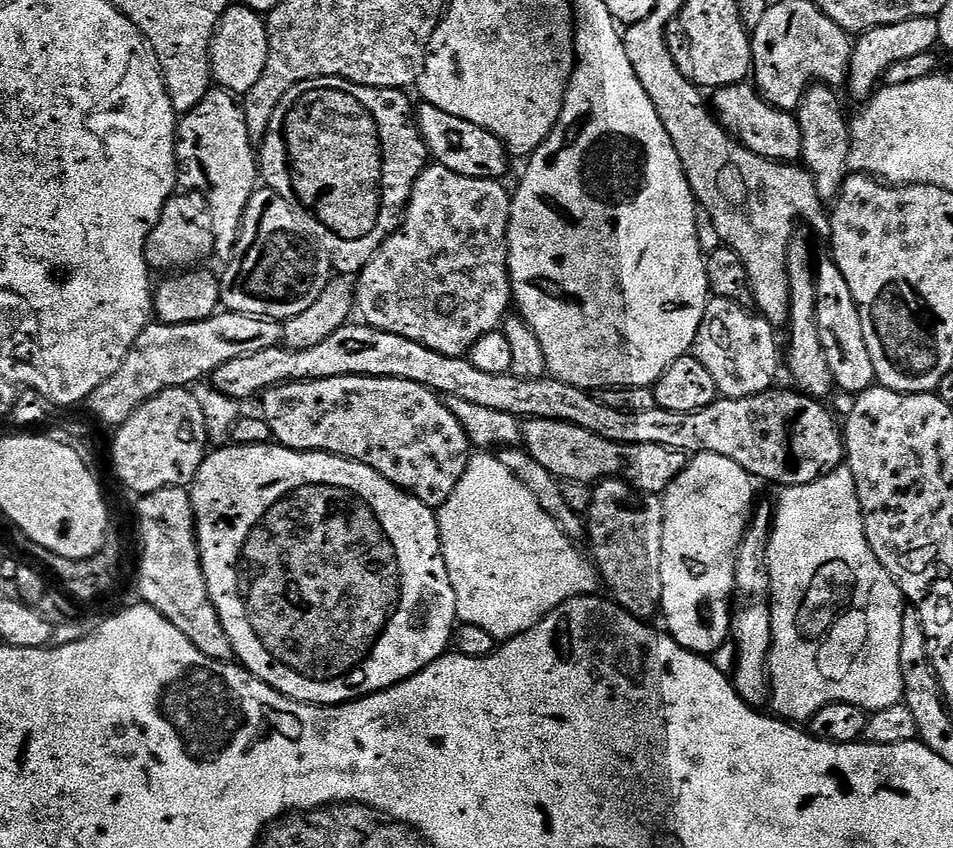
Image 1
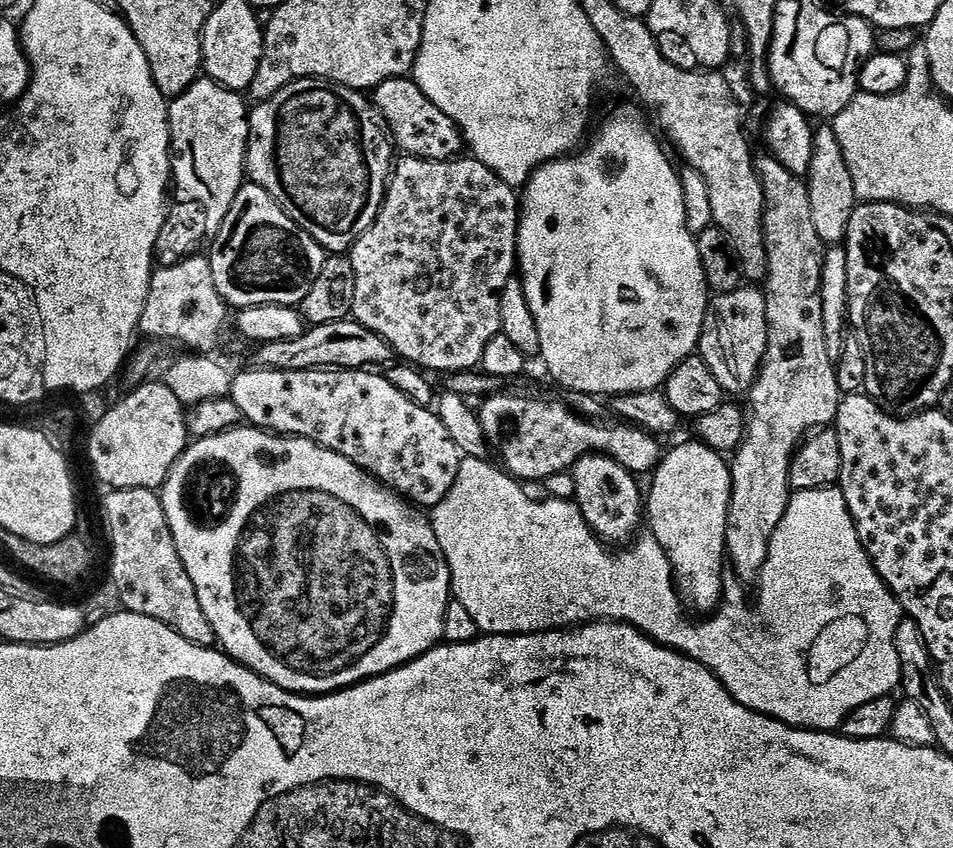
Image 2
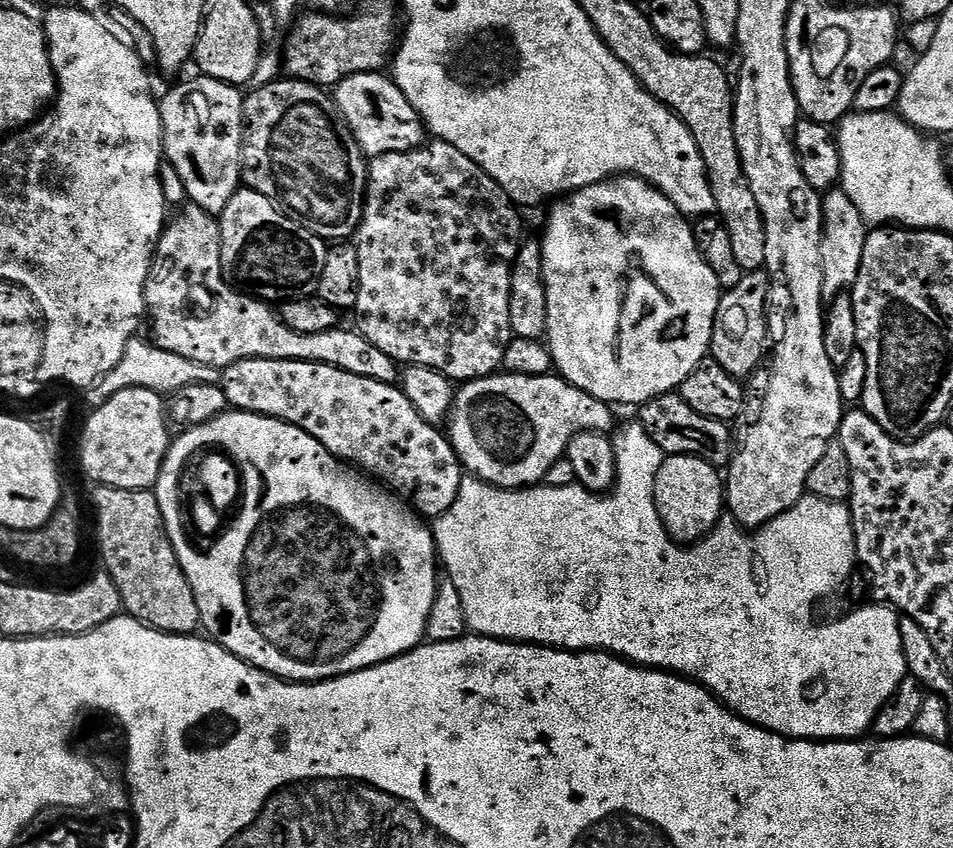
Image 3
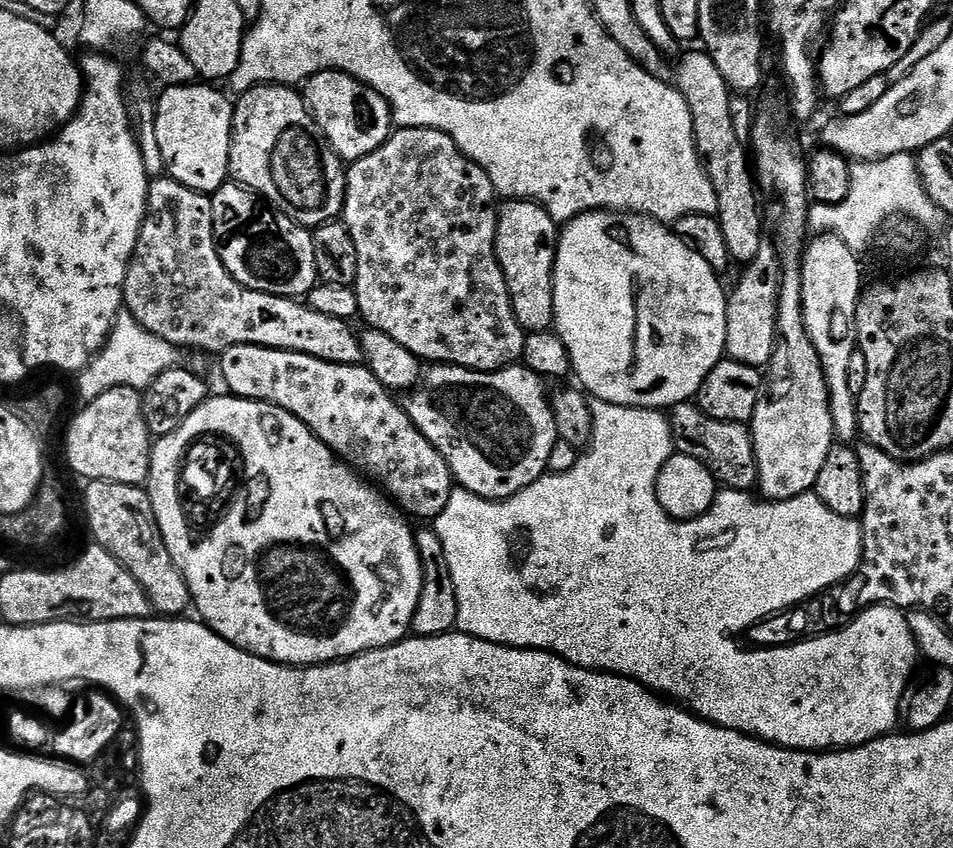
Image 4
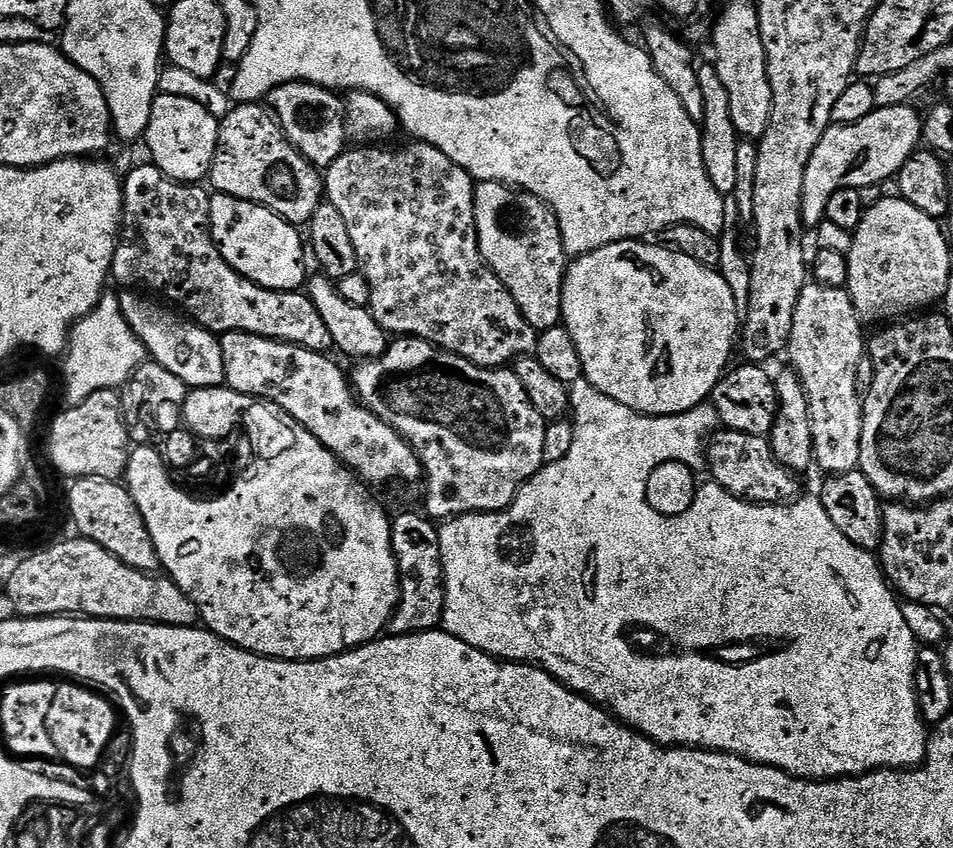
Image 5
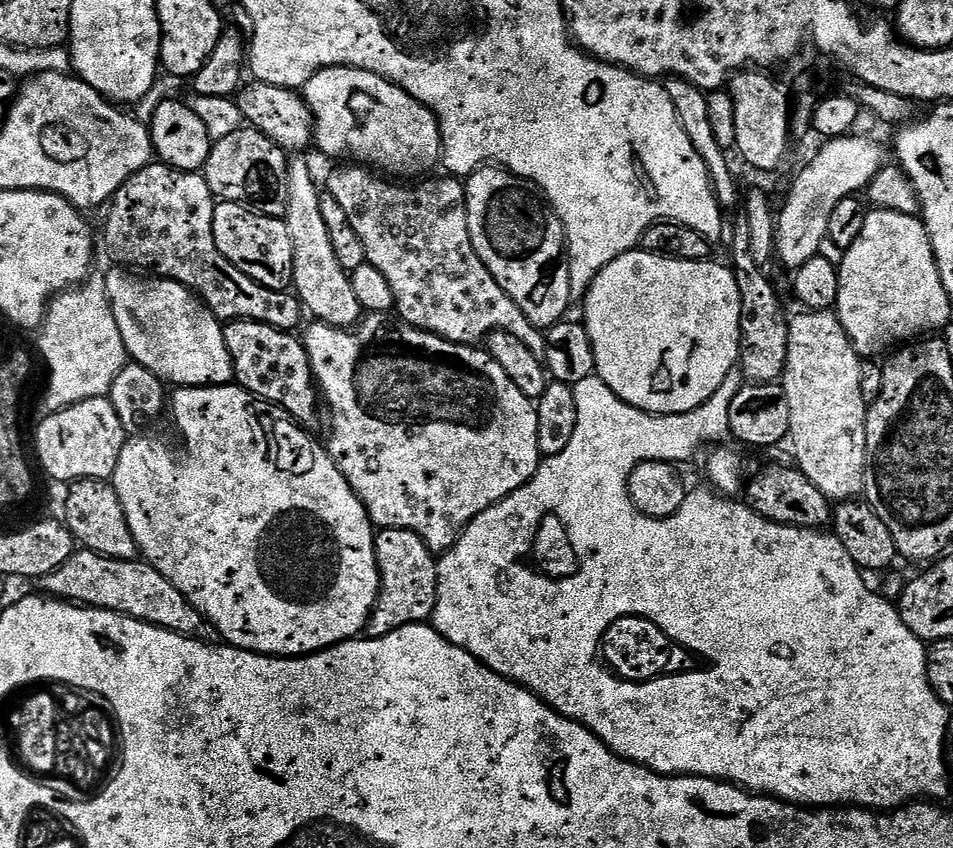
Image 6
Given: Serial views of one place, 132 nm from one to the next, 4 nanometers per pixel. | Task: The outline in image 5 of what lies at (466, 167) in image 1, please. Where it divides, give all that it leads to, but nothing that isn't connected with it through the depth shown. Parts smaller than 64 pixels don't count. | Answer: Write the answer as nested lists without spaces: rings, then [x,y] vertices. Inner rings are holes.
[[[295,80],[272,91],[270,108],[286,138],[318,169],[326,170],[349,147],[346,104],[335,91]]]

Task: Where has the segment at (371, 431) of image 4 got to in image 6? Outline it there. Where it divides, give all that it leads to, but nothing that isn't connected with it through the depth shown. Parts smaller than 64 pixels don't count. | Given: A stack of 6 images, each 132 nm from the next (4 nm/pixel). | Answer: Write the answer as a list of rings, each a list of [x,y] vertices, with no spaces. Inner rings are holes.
[[[234,320],[224,324],[226,346],[230,350],[234,380],[239,387],[252,392],[262,400],[269,400],[273,406],[285,408],[289,417],[297,421],[312,420],[316,416],[316,398],[318,402],[318,383],[313,375],[312,363],[303,343],[296,340],[291,331],[272,328],[269,324],[260,324],[256,320]]]

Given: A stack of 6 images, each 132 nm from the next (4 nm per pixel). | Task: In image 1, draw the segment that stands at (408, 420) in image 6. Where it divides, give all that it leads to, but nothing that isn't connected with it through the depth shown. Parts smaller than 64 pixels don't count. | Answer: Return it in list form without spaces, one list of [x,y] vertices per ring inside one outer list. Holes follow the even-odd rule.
[[[530,420],[522,428],[522,444],[528,453],[550,474],[554,474],[560,480],[577,480],[583,484],[592,486],[601,480],[623,477],[641,494],[662,494],[674,482],[674,478],[686,466],[685,453],[667,448],[666,446],[654,446],[653,444],[619,444],[610,442],[606,438],[598,438],[598,434],[590,434],[590,430],[582,430],[573,424],[567,424],[561,420]]]

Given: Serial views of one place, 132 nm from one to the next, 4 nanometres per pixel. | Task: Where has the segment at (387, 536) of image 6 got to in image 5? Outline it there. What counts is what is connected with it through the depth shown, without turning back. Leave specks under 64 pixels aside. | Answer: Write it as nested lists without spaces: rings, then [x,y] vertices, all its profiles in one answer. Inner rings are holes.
[[[404,512],[392,520],[392,552],[400,571],[400,601],[387,627],[393,636],[409,636],[415,632],[439,629],[444,618],[446,590],[440,530],[427,515],[417,512]]]

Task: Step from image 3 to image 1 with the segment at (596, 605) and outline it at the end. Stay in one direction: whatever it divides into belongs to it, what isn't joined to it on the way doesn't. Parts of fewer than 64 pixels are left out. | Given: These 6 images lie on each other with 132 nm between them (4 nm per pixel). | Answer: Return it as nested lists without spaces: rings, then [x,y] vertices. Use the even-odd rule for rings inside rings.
[[[476,454],[471,457],[458,482],[454,494],[438,510],[440,522],[440,549],[450,574],[450,586],[454,586],[456,618],[460,624],[482,626],[498,642],[512,640],[518,634],[528,632],[550,610],[575,596],[587,596],[598,588],[595,563],[579,552],[574,541],[534,502],[534,494],[502,466],[492,454]],[[841,466],[832,472],[827,472],[824,476],[819,476],[814,482],[784,488],[781,493],[780,501],[775,501],[774,504],[772,537],[768,551],[768,569],[772,583],[772,649],[768,655],[771,711],[777,717],[789,722],[808,722],[811,721],[815,712],[822,710],[822,706],[833,704],[836,700],[863,708],[869,714],[901,703],[904,700],[904,679],[902,678],[900,655],[902,654],[902,622],[906,601],[903,591],[894,582],[894,578],[890,578],[882,562],[874,558],[874,550],[870,550],[870,542],[866,542],[854,474],[847,466]]]

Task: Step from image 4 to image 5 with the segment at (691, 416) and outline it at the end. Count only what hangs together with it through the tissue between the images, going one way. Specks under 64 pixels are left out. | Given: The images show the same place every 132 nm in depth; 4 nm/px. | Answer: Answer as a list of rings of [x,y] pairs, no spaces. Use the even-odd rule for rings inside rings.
[[[727,430],[717,431],[713,436],[716,437],[713,440],[711,437],[707,441],[706,453],[708,452],[708,468],[712,471],[711,479],[719,488],[725,488],[731,496],[744,500],[748,504],[787,504],[801,495],[802,489],[796,481],[799,479],[789,468],[778,462],[768,436],[755,436]]]

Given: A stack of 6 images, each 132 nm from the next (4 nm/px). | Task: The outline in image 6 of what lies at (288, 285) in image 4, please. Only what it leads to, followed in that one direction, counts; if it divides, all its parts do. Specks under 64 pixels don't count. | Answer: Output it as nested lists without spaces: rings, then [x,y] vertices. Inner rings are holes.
[[[234,200],[217,203],[214,210],[214,242],[220,253],[238,266],[242,274],[254,278],[254,282],[267,288],[284,290],[292,283],[294,246],[283,219],[276,217],[275,220],[272,216],[275,215],[257,214]]]

